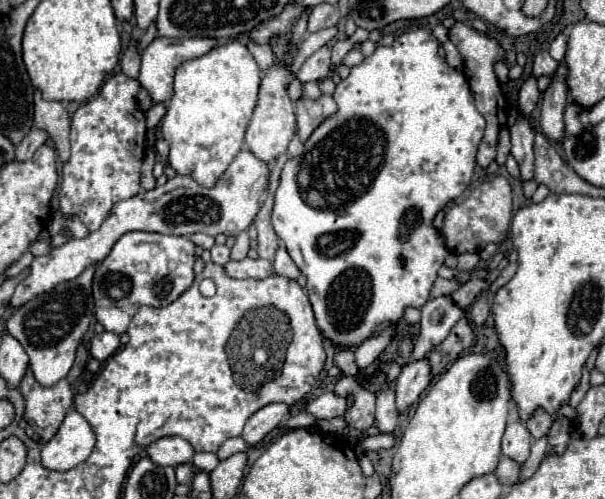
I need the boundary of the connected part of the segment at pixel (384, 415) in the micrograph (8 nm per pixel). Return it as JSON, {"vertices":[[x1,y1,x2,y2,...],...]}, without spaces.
{"vertices":[[385,388,377,394,377,428,381,430,381,434,393,434,395,426,397,426,399,414,395,408,395,392,393,388]]}

